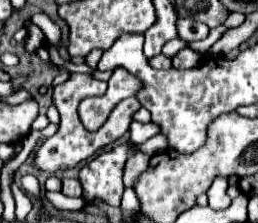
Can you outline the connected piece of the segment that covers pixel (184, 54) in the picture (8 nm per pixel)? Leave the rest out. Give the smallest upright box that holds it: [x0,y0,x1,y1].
[172,47,203,69]

